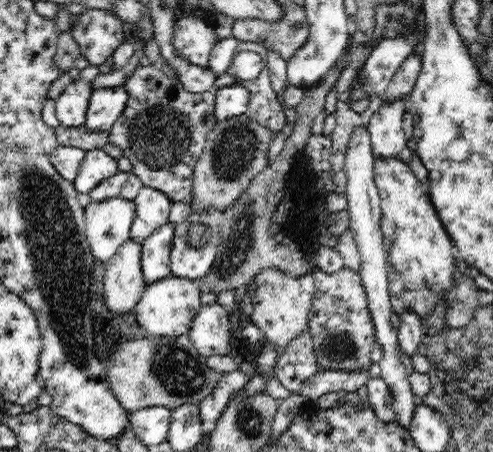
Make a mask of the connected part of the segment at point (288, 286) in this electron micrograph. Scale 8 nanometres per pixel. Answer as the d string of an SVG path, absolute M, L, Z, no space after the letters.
M309 267L307 272L300 277L287 277L277 269L272 269L270 273L255 277L259 288L251 300L254 309L249 310L248 319L253 325L263 331L263 340L270 346L274 346L280 353L298 337L301 337L309 330L309 314L311 301L315 294L315 280L317 268Z

